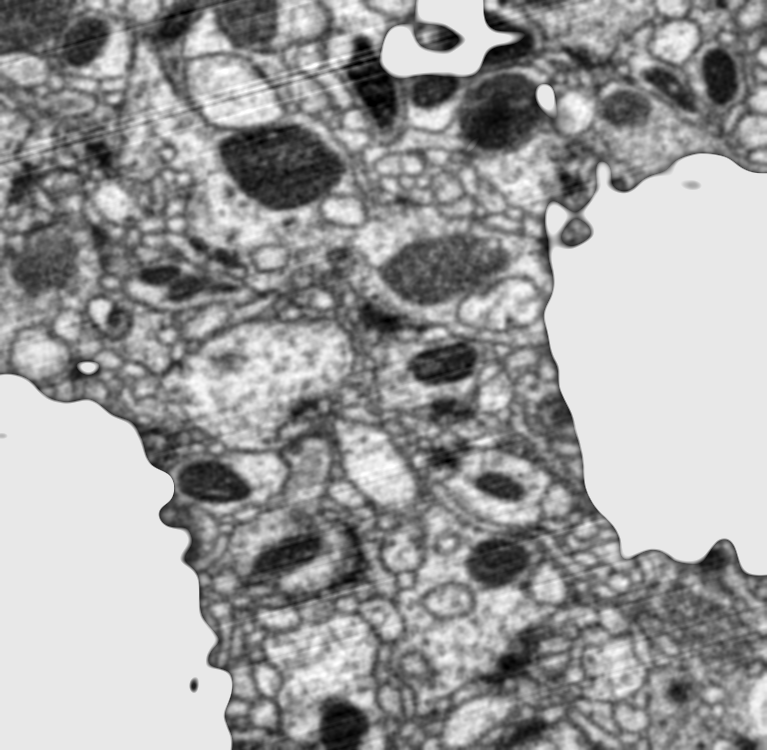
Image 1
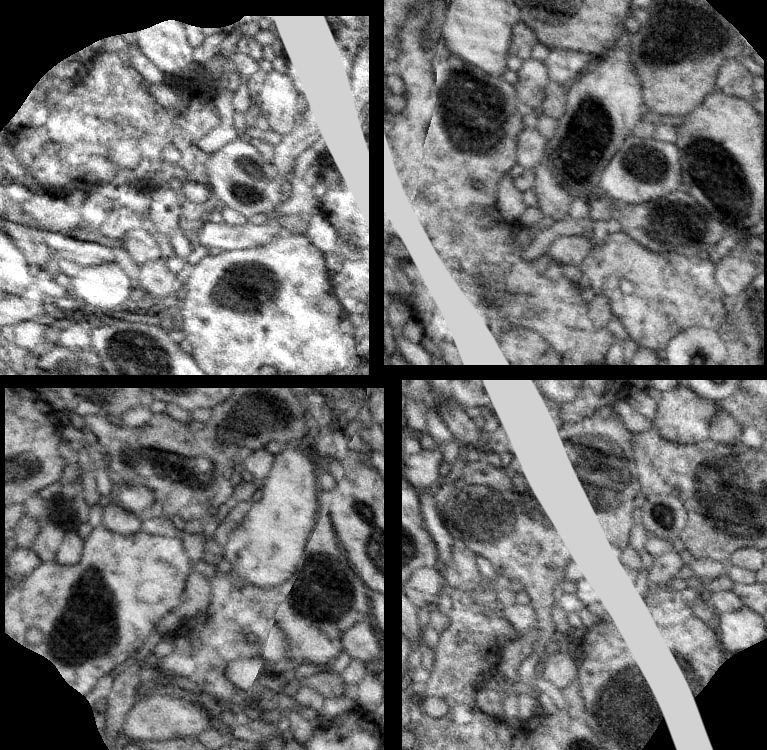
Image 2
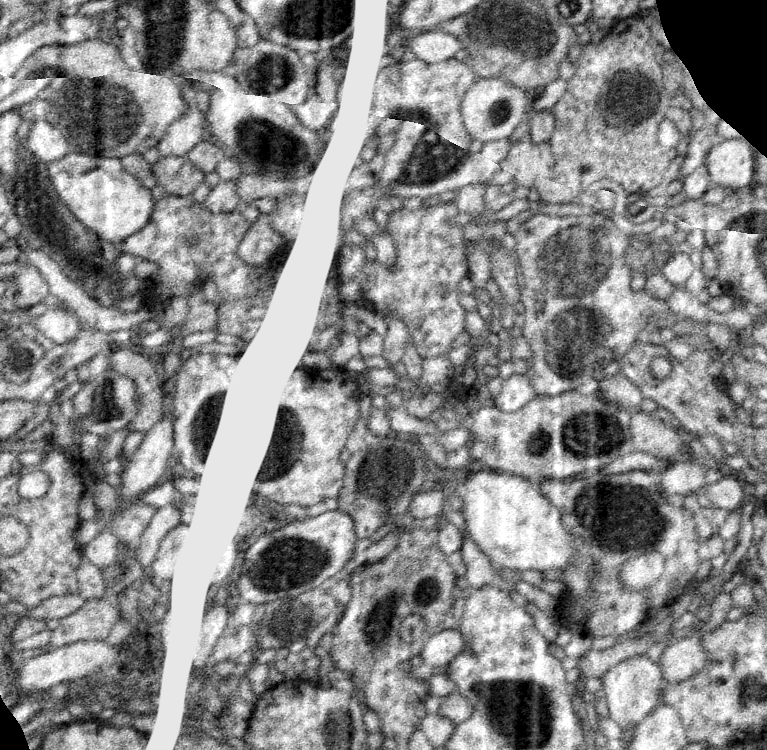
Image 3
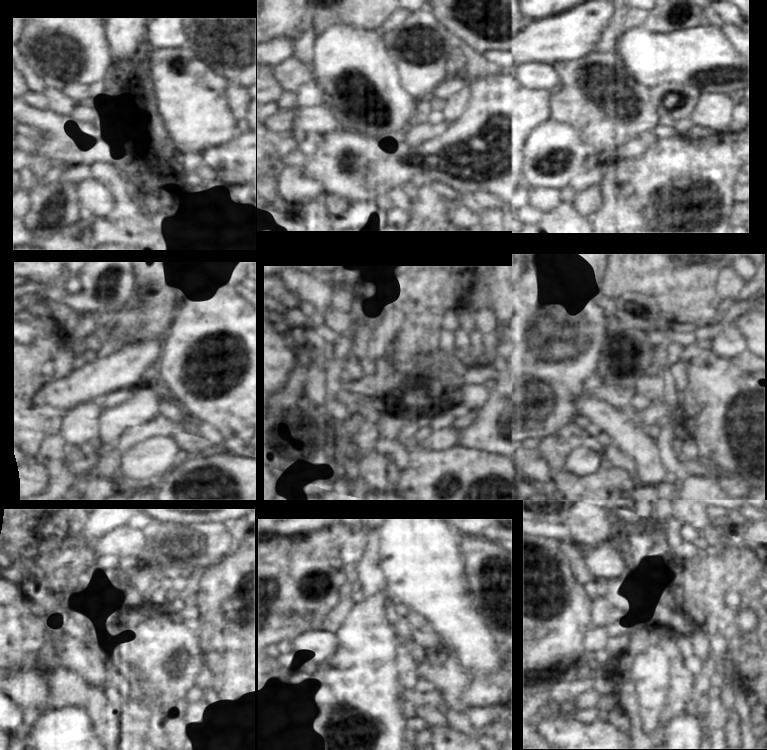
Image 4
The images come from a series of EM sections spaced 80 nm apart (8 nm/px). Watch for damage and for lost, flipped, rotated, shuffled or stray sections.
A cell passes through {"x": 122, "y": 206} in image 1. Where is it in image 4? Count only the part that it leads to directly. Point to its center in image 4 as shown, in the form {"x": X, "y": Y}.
{"x": 92, "y": 194}

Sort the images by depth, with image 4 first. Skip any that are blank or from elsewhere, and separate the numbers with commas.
4, 3, 2, 1

